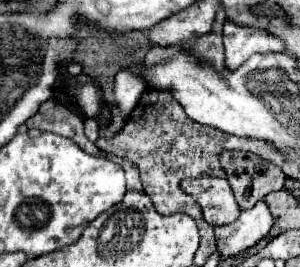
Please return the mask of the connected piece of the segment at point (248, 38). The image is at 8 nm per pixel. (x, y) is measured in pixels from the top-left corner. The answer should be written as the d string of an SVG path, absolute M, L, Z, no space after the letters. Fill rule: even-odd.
M224 22L224 48L226 48L226 68L236 70L246 58L250 58L256 52L284 52L284 40L276 38L272 34L266 34L266 30L254 28L254 26L240 26L234 22Z

